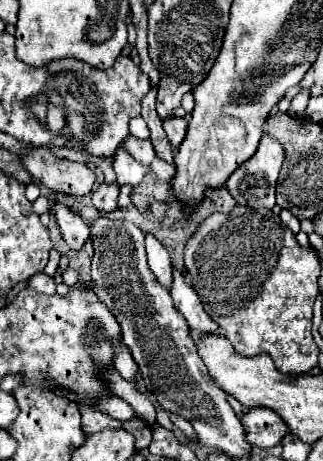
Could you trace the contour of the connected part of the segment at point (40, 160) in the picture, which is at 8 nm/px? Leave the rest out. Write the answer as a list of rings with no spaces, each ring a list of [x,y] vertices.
[[[33,145],[29,151],[19,153],[19,157],[25,171],[53,193],[81,197],[93,189],[95,173],[87,165],[55,157],[47,147]]]

